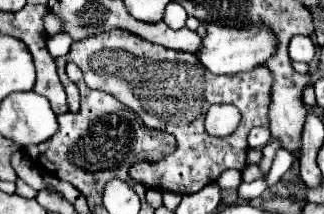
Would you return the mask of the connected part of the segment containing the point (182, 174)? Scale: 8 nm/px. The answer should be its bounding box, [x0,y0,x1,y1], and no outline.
[57,31,271,193]

